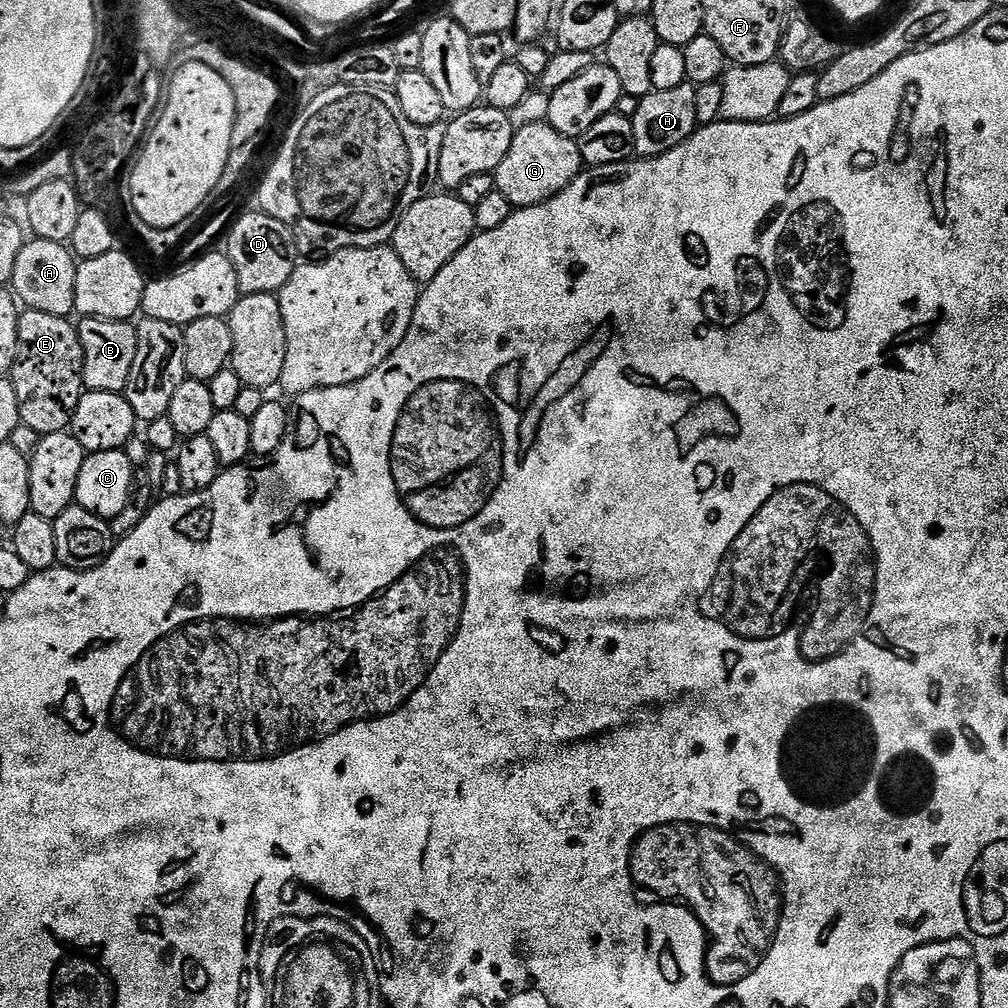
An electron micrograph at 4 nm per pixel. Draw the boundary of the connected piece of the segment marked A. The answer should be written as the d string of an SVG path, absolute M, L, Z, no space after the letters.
M29 239L14 262L11 291L18 297L25 309L42 314L71 317L75 313L75 274L77 257L72 255L67 243L59 244L49 240Z

